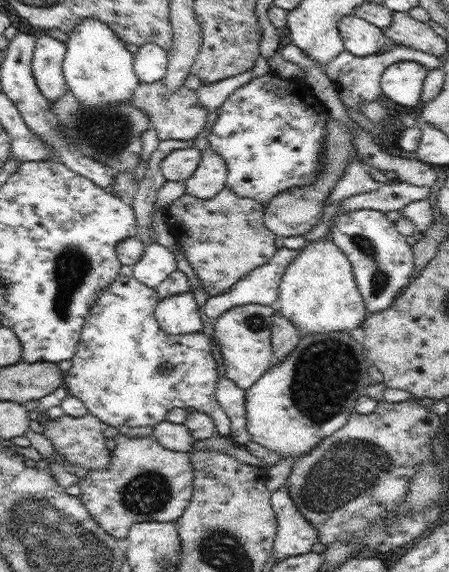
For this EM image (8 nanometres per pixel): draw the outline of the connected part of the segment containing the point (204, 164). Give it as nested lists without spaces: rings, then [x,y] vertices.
[[[209,147],[201,152],[200,164],[195,173],[184,182],[186,194],[209,200],[226,186],[227,174],[227,164]]]

